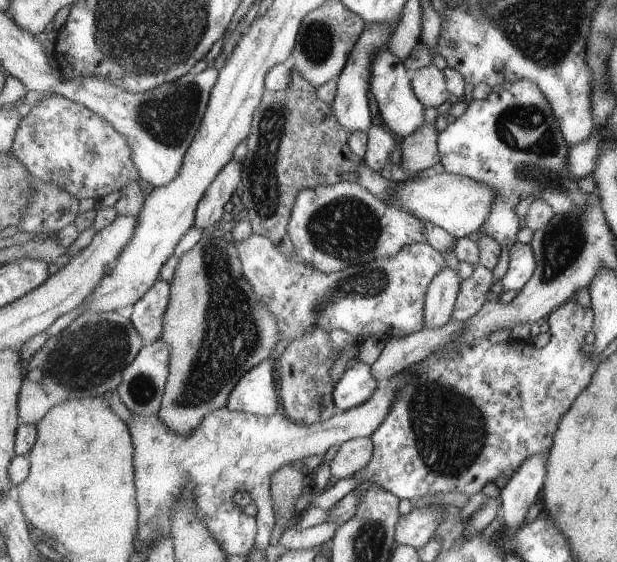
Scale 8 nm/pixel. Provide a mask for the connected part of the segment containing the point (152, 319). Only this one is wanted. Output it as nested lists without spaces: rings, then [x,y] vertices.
[[[158,279],[152,289],[140,299],[128,314],[134,327],[149,344],[163,337],[165,313],[171,300],[171,283]]]

